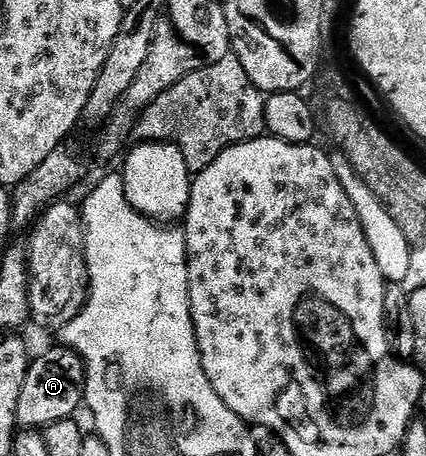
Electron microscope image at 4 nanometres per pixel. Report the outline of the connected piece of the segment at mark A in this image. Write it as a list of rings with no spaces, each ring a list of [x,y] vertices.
[[[57,345],[51,351],[46,351],[43,355],[34,355],[30,361],[30,368],[26,371],[24,385],[20,389],[20,401],[16,401],[16,424],[22,429],[45,429],[58,423],[62,419],[77,416],[84,403],[84,392],[86,390],[86,365],[82,358],[71,351],[65,345]]]

